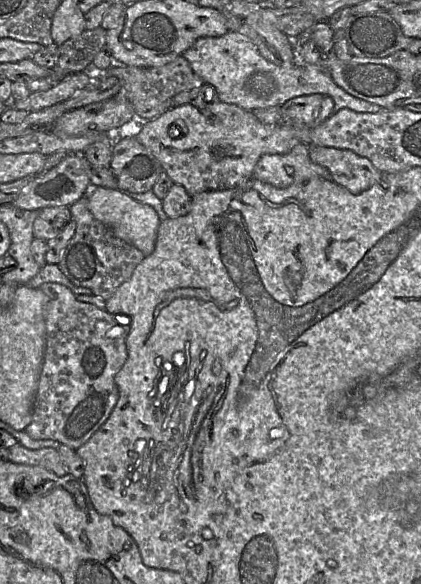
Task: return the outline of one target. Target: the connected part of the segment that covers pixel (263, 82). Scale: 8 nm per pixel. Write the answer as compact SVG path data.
M228 32L220 37L202 37L195 41L193 46L182 55L189 63L193 71L200 76L205 84L212 85L218 92L219 101L237 105L248 111L267 109L270 107L282 107L287 101L312 94L330 96L334 101L334 113L343 108L356 112L377 113L382 107L356 98L339 87L331 78L330 74L322 66L307 65L305 67L279 66L265 59L258 48L247 37L237 32Z

